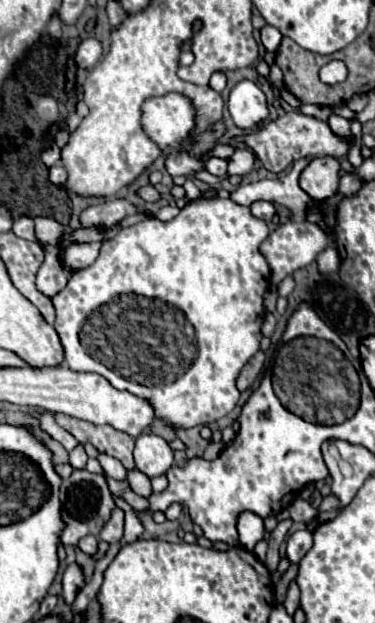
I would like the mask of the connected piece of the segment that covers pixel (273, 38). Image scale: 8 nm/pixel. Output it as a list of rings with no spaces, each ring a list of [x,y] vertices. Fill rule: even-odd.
[[[264,25],[260,29],[260,35],[262,35],[262,45],[266,47],[266,51],[274,53],[278,49],[280,41],[282,41],[282,33],[276,27],[272,27],[272,25]]]

